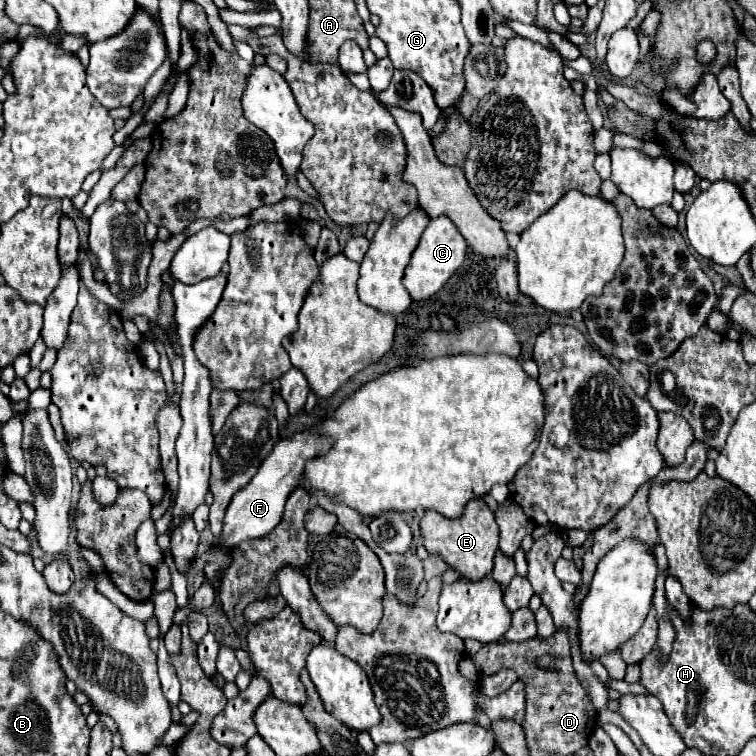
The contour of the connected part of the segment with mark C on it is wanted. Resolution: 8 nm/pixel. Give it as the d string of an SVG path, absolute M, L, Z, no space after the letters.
M447 215L431 219L431 225L423 231L421 241L411 255L411 261L403 277L403 285L413 297L413 301L423 301L435 295L447 283L447 279L463 265L465 253L467 253L467 241L459 233L459 229L453 225L453 221L449 221Z

